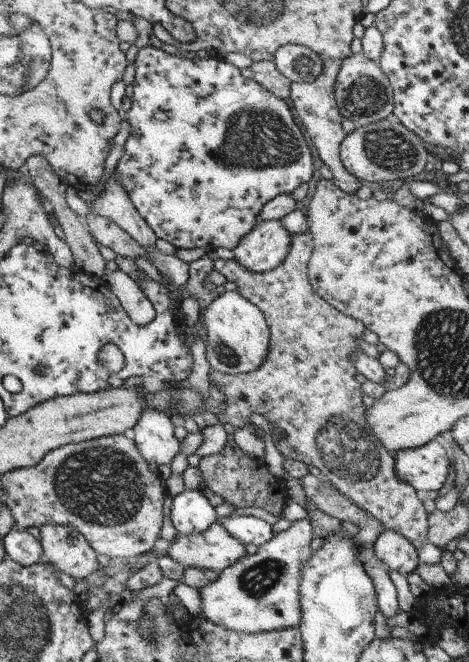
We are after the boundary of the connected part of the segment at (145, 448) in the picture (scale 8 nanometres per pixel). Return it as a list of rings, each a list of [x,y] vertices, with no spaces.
[[[143,408],[132,429],[135,448],[145,462],[167,465],[179,452],[180,442],[173,436],[174,427],[169,419],[165,412]]]

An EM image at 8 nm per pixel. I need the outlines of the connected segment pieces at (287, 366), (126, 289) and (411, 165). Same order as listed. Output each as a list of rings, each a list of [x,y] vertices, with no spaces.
[[[267,220],[256,222],[239,240],[239,244],[232,249],[234,259],[213,257],[212,270],[222,274],[226,281],[233,282],[235,290],[259,309],[266,318],[270,334],[265,360],[253,372],[233,376],[209,370],[208,382],[225,398],[225,402],[222,402],[223,410],[216,416],[219,423],[231,424],[236,430],[248,427],[251,414],[259,414],[269,420],[283,434],[274,445],[284,459],[290,458],[317,468],[339,493],[371,514],[385,529],[398,532],[418,551],[427,540],[428,516],[421,501],[417,499],[414,488],[395,476],[394,458],[381,446],[371,426],[367,424],[361,384],[355,380],[357,372],[353,366],[353,352],[360,349],[356,339],[363,332],[364,326],[359,320],[335,310],[313,290],[306,277],[311,250],[309,230],[303,234],[290,235],[280,220]]]
[[[115,268],[109,274],[103,275],[103,279],[133,324],[145,326],[155,318],[153,305],[145,298],[137,283],[125,272]]]
[[[386,119],[354,128],[338,146],[339,160],[343,168],[359,180],[386,185],[393,180],[413,178],[430,160],[425,143],[409,132],[401,123],[392,124]]]

